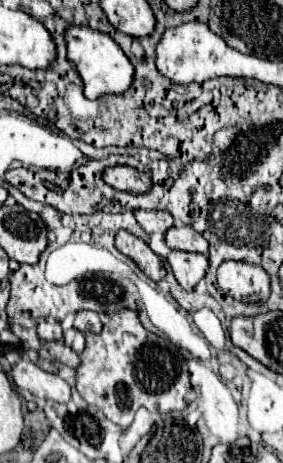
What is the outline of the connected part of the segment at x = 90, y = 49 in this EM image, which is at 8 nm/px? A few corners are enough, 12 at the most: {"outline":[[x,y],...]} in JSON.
{"outline":[[66,32],[86,98],[124,94],[134,66],[108,34]]}

